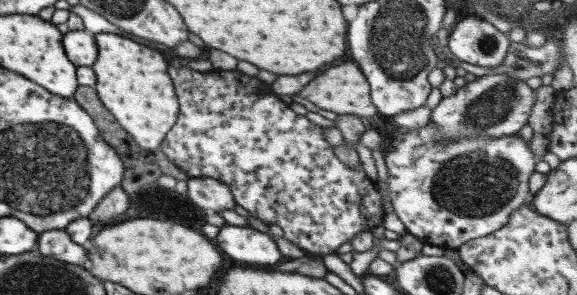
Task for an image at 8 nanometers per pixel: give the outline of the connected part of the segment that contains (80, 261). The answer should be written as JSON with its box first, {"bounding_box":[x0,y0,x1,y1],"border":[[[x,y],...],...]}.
{"bounding_box":[35,229,87,267],"border":[[[63,229],[38,233],[35,246],[42,256],[52,257],[68,264],[83,267],[85,261],[87,261],[85,251],[79,245],[73,243]]]}

